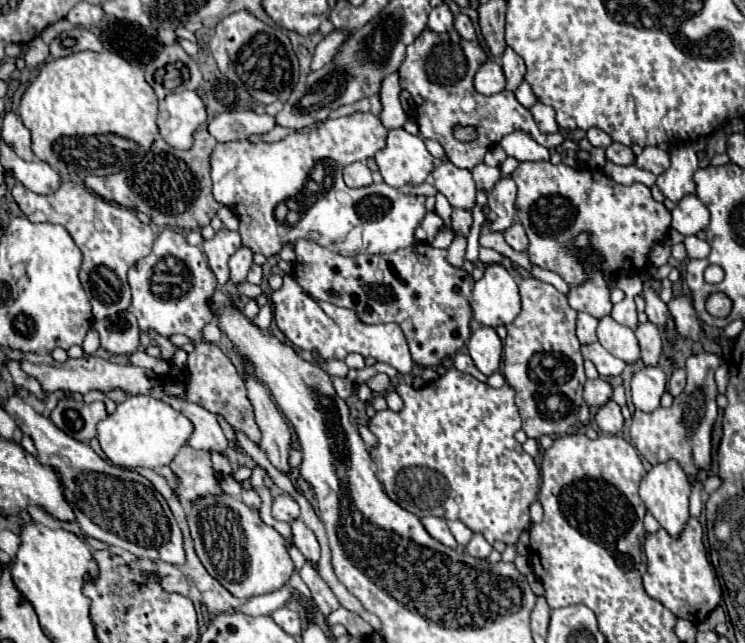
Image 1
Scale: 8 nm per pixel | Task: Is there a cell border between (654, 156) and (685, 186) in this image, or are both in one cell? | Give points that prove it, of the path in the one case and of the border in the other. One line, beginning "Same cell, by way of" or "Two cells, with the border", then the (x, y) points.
Two cells, with the border (657, 176), (664, 173), (664, 171), (666, 171), (666, 169), (668, 169), (668, 167), (670, 167), (671, 165), (669, 151)

